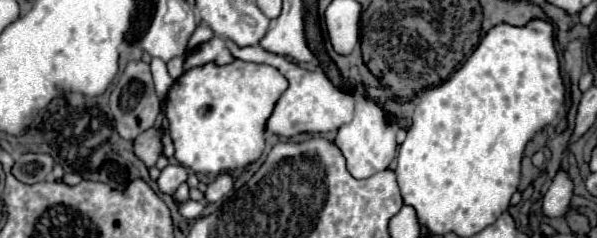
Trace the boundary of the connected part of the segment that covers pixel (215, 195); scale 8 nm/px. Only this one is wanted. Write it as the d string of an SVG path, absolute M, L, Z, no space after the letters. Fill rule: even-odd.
M220 174L206 190L206 200L208 202L216 202L220 198L224 198L230 190L234 188L234 178L230 174Z

